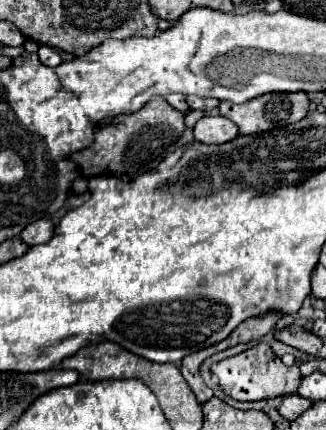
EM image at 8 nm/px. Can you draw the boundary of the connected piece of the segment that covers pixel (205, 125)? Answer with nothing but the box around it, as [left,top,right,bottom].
[194,116,238,144]

